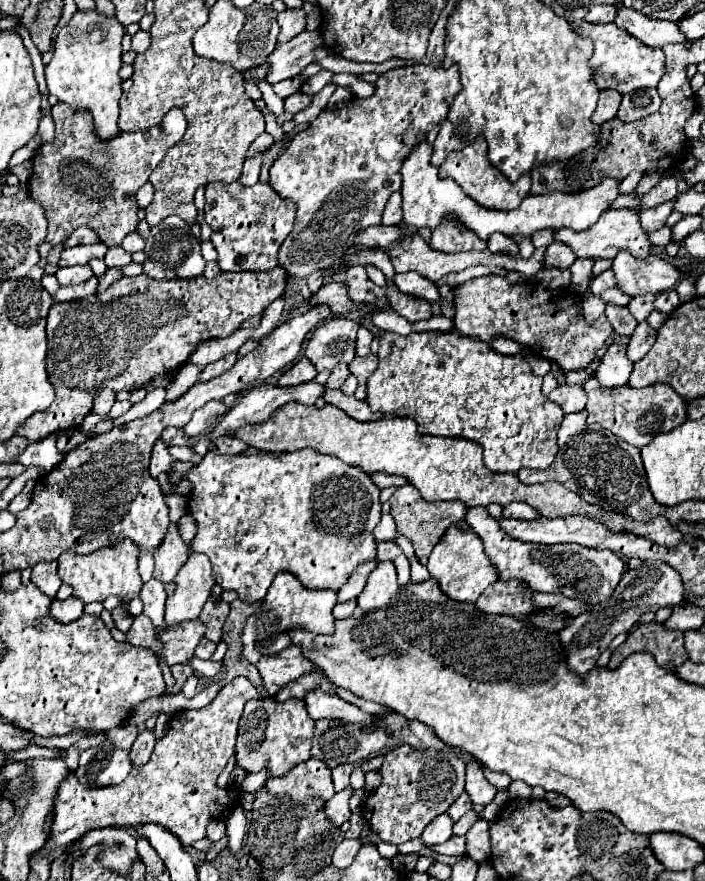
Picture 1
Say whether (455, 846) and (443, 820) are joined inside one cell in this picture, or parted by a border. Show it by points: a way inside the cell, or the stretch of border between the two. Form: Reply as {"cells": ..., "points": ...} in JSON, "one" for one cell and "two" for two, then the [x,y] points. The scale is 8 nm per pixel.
{"cells":"two","points":[[434,851],[434,849],[437,846],[439,846],[439,844],[444,844],[453,835]]}

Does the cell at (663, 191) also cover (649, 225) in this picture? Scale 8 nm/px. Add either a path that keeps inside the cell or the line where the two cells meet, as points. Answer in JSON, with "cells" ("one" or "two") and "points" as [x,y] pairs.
{"cells":"two","points":[[639,211],[656,208],[657,206],[660,206],[661,204],[667,202],[667,200],[672,200],[674,197],[676,197]]}

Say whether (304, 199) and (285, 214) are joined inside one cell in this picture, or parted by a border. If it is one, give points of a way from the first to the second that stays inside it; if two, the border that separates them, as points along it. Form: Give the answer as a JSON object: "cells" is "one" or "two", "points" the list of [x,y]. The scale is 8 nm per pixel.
{"cells":"two","points":[[269,183],[271,188],[283,200],[294,202],[296,206],[296,218],[293,229],[283,240],[282,246],[278,251],[278,265]]}

